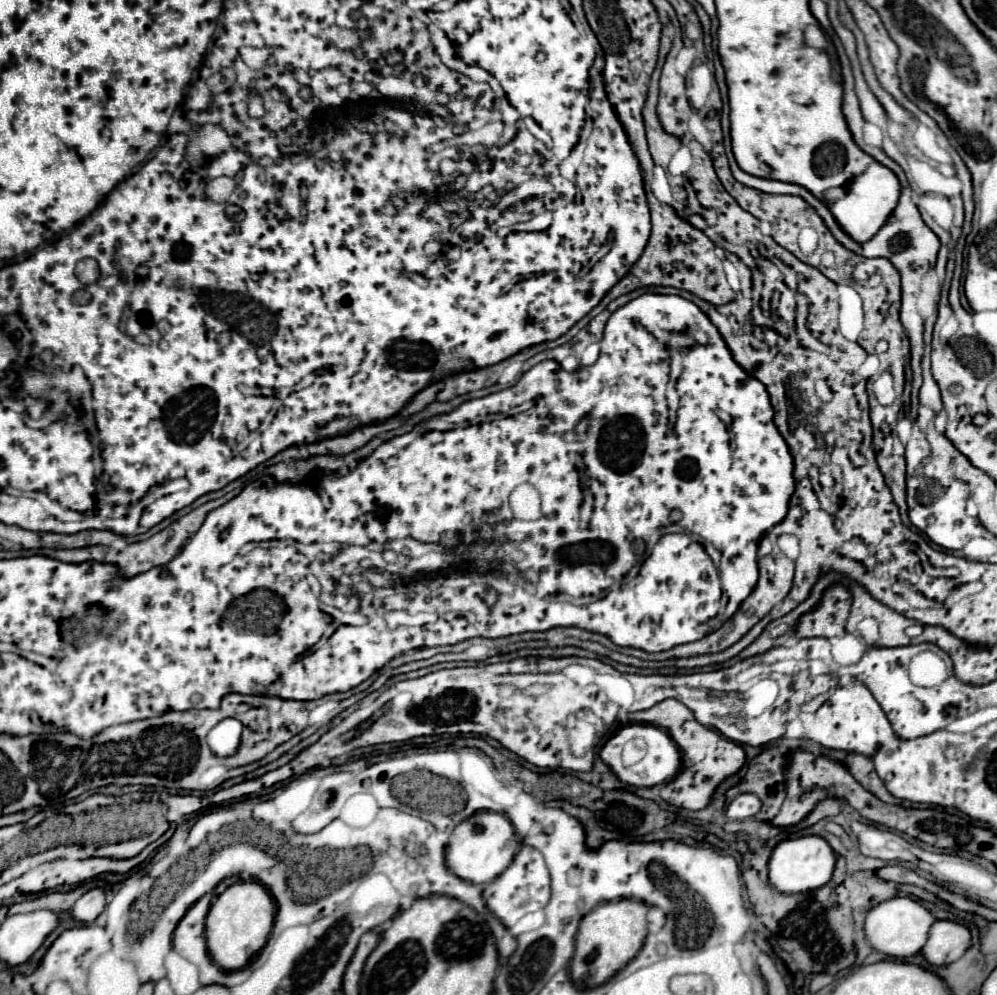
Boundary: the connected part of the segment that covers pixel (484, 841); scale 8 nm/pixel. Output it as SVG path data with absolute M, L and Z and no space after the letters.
M473 814L455 826L445 860L449 870L453 870L453 874L459 878L465 878L473 884L485 884L497 878L497 874L511 864L519 846L521 844L517 842L515 828L503 814Z

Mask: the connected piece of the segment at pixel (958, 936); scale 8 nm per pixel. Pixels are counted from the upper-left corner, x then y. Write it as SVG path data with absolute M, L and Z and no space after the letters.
M937 920L929 930L929 940L921 954L933 966L943 966L959 960L971 946L971 932L967 926L949 920Z

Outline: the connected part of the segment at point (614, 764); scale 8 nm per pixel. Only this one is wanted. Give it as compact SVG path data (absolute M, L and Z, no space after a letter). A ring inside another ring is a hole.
M625 724L621 726L601 748L599 752L601 760L615 772L615 776L621 780L621 782L627 782L627 784L633 784L633 786L655 786L655 784L665 784L669 782L671 778L677 776L681 767L681 753L678 746L673 742L673 738L663 730L663 728L657 728L653 724ZM633 738L645 738L647 742L647 754L643 760L639 760L637 764L631 764L631 766L623 766L621 762L621 750L625 746L625 742L633 740Z

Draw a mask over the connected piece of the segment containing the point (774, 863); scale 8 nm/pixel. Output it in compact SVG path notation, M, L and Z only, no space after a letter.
M801 836L801 838L789 838L775 846L771 860L769 860L769 880L775 886L775 890L783 894L795 894L801 890L817 890L825 886L831 880L835 866L835 852L827 844L823 836Z

